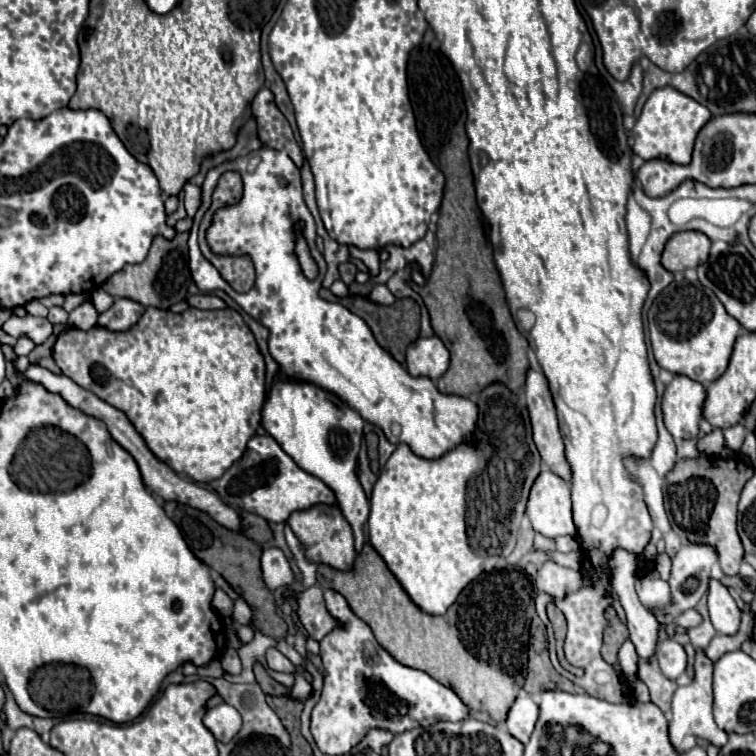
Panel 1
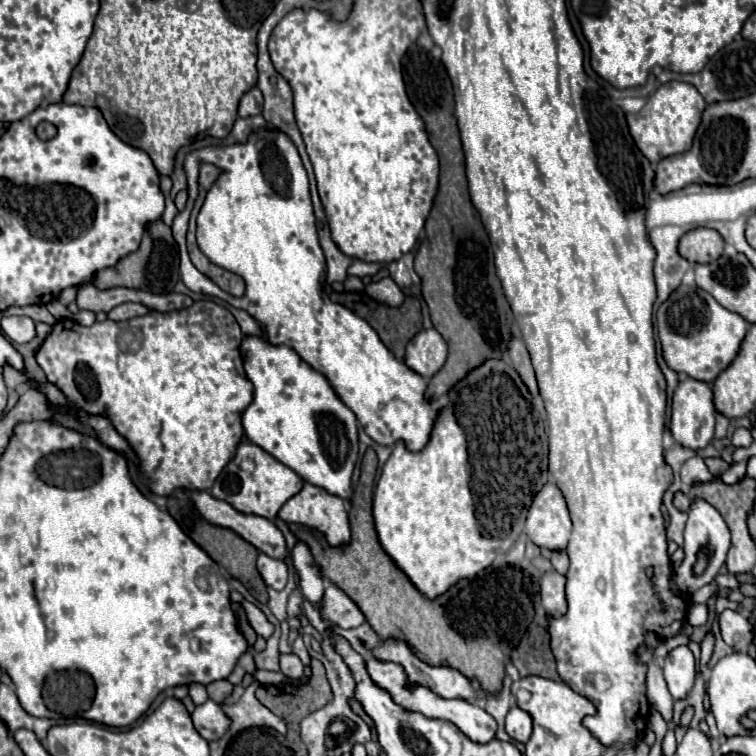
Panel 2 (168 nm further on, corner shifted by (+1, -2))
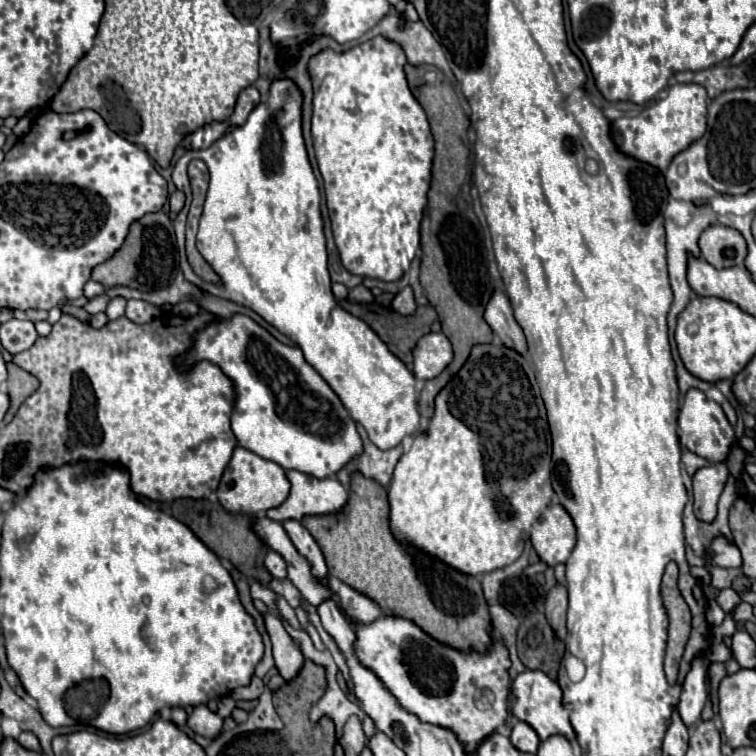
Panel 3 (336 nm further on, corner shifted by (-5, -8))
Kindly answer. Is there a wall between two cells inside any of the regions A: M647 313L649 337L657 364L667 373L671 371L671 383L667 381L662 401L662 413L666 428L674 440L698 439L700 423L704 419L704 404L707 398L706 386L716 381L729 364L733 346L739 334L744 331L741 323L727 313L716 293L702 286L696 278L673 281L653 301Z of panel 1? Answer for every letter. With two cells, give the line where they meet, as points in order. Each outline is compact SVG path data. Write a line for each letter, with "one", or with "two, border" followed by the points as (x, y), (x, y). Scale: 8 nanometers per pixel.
A: two, border (671, 375), (674, 373), (685, 374), (694, 380), (699, 380), (705, 386)

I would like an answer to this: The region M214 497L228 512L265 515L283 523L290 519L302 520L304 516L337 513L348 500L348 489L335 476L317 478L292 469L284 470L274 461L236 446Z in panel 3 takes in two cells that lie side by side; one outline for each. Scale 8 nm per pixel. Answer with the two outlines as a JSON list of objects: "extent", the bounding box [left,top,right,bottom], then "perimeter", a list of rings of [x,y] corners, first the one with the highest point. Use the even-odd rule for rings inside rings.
[{"extent":[214,446,290,517],"perimeter":[[[236,446],[230,462],[224,469],[214,497],[228,512],[251,514],[258,517],[258,515],[264,515],[268,509],[278,507],[283,503],[289,492],[290,482],[286,479],[286,472],[282,466],[277,465],[274,461],[268,461],[248,449]]]},{"extent":[265,470,348,521],"perimeter":[[[285,470],[290,482],[288,497],[278,507],[265,512],[272,521],[302,520],[304,516],[337,513],[348,500],[348,489],[335,476],[317,478],[295,470]]]}]

